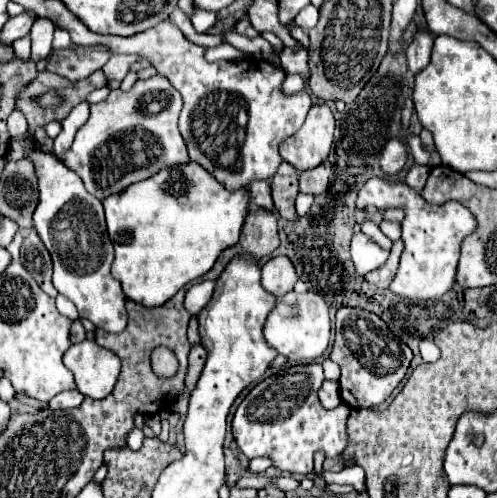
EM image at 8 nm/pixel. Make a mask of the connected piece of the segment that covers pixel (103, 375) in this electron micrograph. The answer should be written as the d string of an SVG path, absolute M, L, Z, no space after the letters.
M94 340L74 344L64 354L64 366L74 374L76 388L88 398L104 398L114 390L120 374L120 358Z

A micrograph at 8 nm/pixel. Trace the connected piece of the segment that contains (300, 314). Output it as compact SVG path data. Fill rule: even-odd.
M292 290L280 296L274 310L268 314L264 326L264 338L272 348L276 348L280 354L284 354L290 360L310 362L314 358L320 358L330 342L330 318L324 298L320 298L320 294L312 290L304 294Z

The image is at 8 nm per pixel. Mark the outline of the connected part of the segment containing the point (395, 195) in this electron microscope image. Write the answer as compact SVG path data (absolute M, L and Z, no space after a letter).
M370 178L358 192L356 206L364 208L374 204L376 208L402 208L406 218L402 222L402 242L404 252L400 256L400 266L396 278L390 284L390 290L408 300L436 300L446 294L456 282L456 266L460 258L460 242L474 234L478 222L474 214L456 200L448 200L444 204L426 202L414 188L410 188L404 180L386 180L386 178Z

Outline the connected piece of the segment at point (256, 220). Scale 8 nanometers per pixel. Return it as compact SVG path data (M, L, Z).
M250 204L250 210L246 214L238 244L222 250L214 268L208 274L204 274L202 278L198 278L196 282L216 280L222 274L228 260L240 252L250 252L256 258L262 258L262 256L274 252L278 248L278 244L280 242L278 242L278 230L276 230L276 212L260 208L256 204Z

